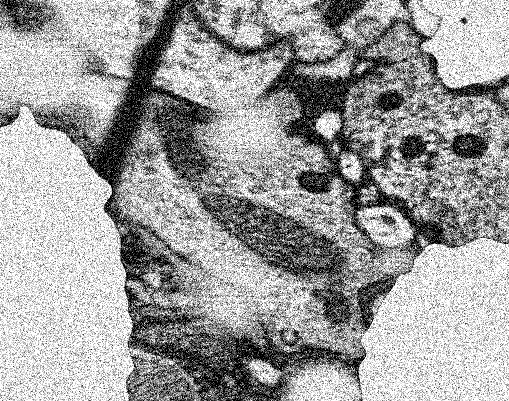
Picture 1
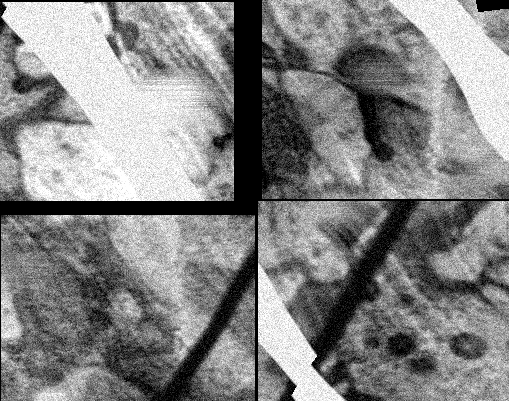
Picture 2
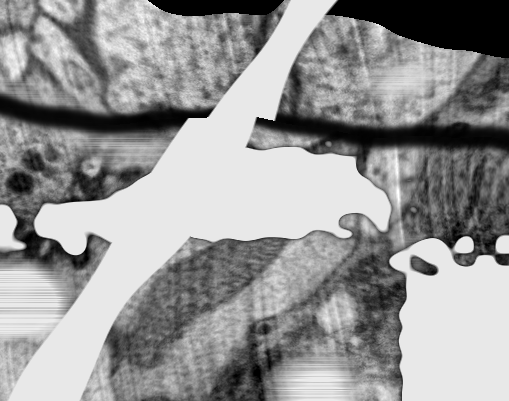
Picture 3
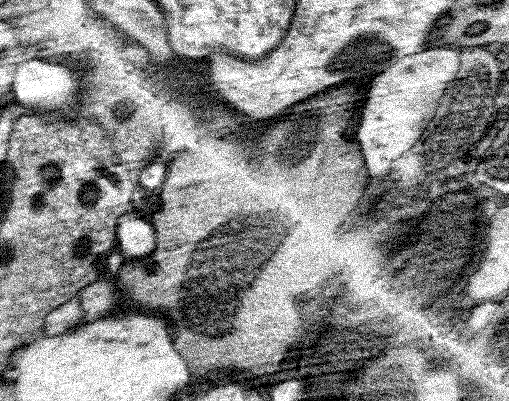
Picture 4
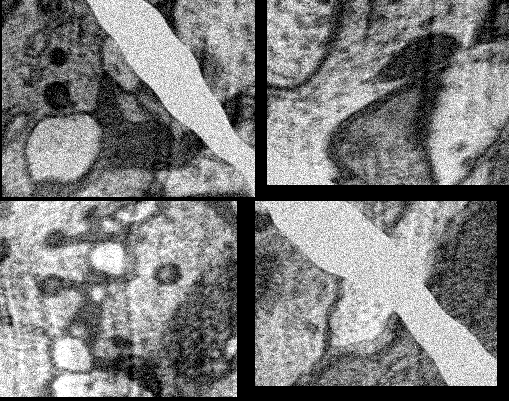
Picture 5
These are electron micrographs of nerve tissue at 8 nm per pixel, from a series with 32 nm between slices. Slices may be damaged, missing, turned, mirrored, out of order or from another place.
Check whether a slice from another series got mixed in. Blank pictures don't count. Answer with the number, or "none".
none

